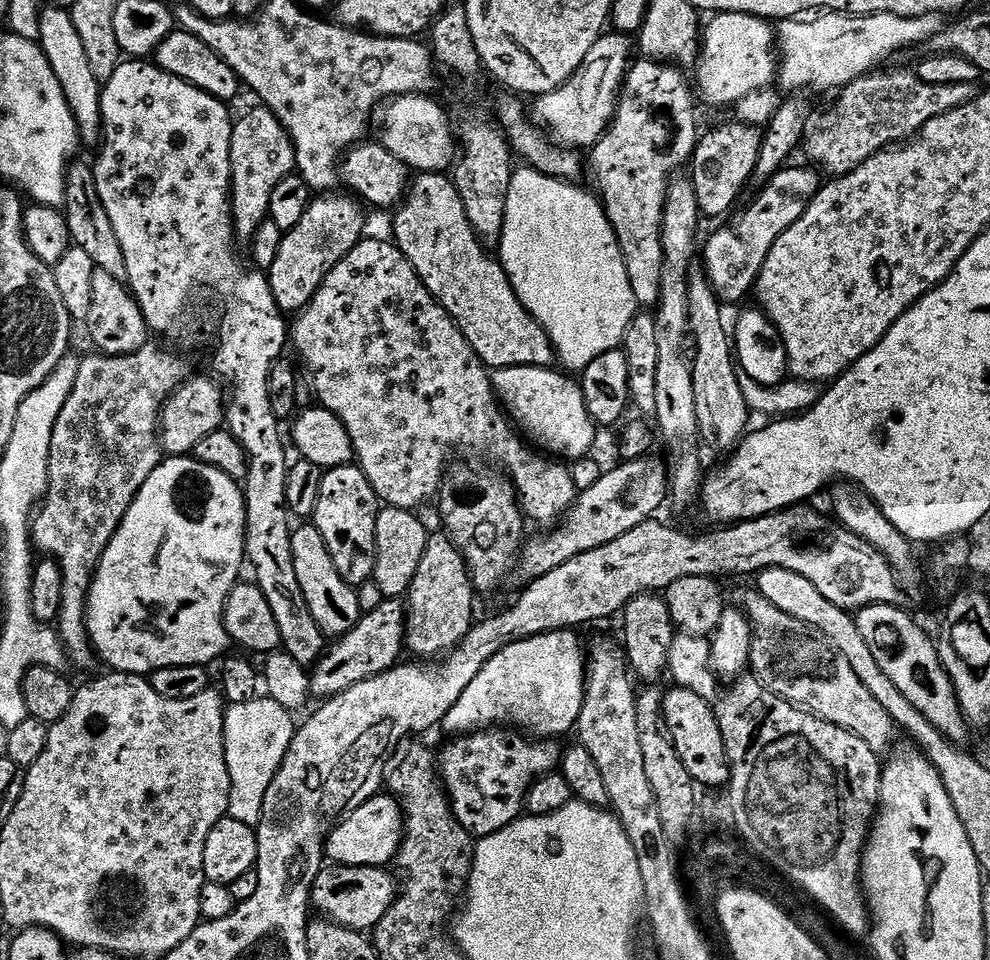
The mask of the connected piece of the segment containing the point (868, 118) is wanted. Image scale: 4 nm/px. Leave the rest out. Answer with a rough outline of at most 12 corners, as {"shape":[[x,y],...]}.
{"shape":[[869,70],[802,141],[833,177],[974,94]]}

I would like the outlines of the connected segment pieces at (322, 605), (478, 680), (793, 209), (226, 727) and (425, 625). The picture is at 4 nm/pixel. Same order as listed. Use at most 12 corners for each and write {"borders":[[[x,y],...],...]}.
{"borders":[[[295,525],[290,558],[325,637],[362,615],[316,525]],[[571,628],[502,646],[439,727],[571,733],[586,648]],[[779,168],[703,241],[717,300],[753,291],[762,262],[822,176]],[[267,696],[227,703],[227,815],[254,826],[296,720]],[[433,531],[406,593],[416,658],[453,648],[474,623],[472,580]]]}

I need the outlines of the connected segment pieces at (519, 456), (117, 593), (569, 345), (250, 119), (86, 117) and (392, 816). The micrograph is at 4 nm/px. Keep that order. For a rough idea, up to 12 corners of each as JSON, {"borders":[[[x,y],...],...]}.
{"borders":[[[360,239],[290,344],[384,504],[477,448],[548,526],[576,499],[391,239]],[[165,455],[84,600],[118,672],[211,665],[244,494]],[[520,166],[498,259],[565,369],[638,310],[604,206]],[[266,107],[230,130],[228,206],[252,237],[270,190],[296,166],[292,140]],[[48,2],[38,43],[79,143],[100,139],[100,86],[71,11]],[[391,794],[366,798],[324,839],[333,864],[384,866],[404,837]]]}

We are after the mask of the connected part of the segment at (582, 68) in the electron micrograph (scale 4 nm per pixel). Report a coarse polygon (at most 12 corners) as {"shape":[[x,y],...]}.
{"shape":[[605,31],[566,82],[531,101],[553,141],[577,150],[616,113],[633,52]]}

